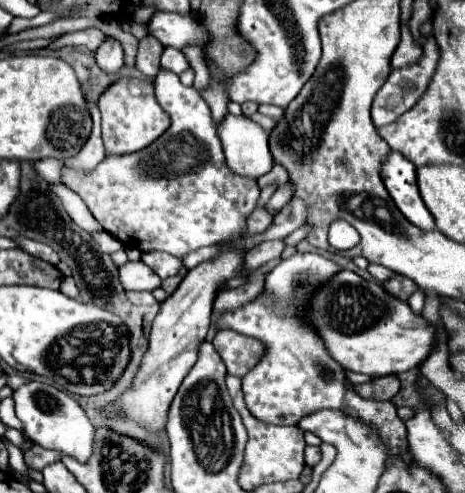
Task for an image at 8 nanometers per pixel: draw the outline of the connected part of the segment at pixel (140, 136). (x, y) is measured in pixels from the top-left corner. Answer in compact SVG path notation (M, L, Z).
M121 76L117 82L105 88L105 92L97 98L97 104L101 110L103 144L107 154L137 152L139 148L145 148L153 140L157 140L171 124L171 118L155 100L155 84L151 80Z

